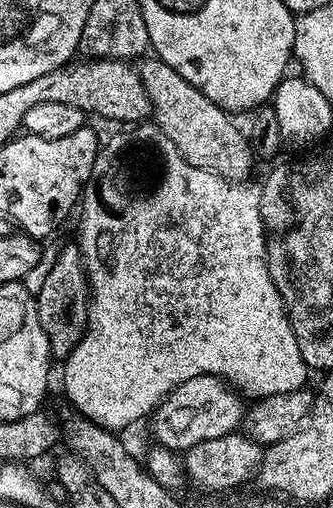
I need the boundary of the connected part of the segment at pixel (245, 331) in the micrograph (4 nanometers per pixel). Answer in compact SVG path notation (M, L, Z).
M137 124L137 134L145 134L145 138L153 138L157 142L157 150L165 154L165 162L169 162L169 178L165 178L165 186L149 198L149 202L133 202L137 206L137 214L133 214L133 206L125 206L125 210L113 210L113 218L109 218L109 206L105 210L93 210L93 206L79 206L80 213L88 216L97 225L97 234L93 226L85 222L81 226L81 261L84 265L89 283L89 325L85 327L85 335L64 359L65 394L69 397L72 409L76 413L90 418L104 430L122 432L128 426L136 424L140 418L148 419L163 399L169 397L177 386L192 377L213 374L222 378L229 386L236 388L242 395L254 394L253 398L260 400L273 394L291 393L306 385L311 371L299 352L299 344L295 340L295 332L289 323L289 313L285 311L283 300L271 280L269 265L265 259L265 225L261 219L261 188L252 181L229 182L203 168L195 168L179 156L175 144L163 136L163 132L155 124Z

